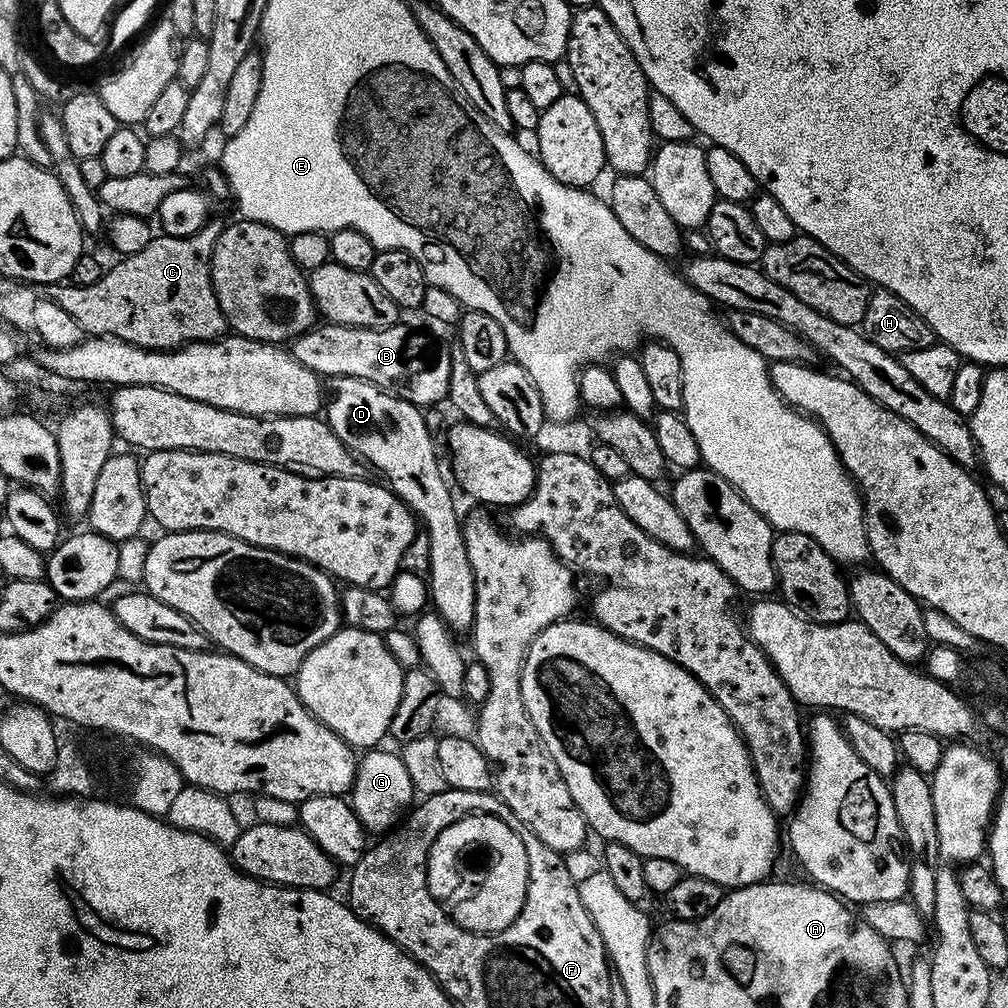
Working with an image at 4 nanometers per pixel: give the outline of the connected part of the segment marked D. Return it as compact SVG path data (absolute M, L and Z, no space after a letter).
M333 376L327 381L326 392L332 397L326 400L326 419L329 426L342 438L342 442L355 452L365 464L376 468L385 476L387 487L393 494L412 511L417 517L422 528L429 532L430 536L430 562L427 570L427 588L431 607L434 609L440 621L448 627L453 634L471 633L474 622L474 602L476 591L474 590L474 570L470 570L470 558L466 554L466 542L462 527L461 513L456 513L456 504L452 501L452 492L440 473L440 460L436 457L436 444L428 433L428 424L417 405L406 402L402 398L392 395L391 392L383 392L378 386L374 386L365 380L350 378L349 376Z

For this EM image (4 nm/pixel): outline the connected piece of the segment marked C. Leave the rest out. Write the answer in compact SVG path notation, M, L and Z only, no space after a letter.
M209 219L200 232L192 236L157 235L144 249L125 255L113 268L105 271L94 286L85 288L50 284L46 288L47 299L58 302L88 336L114 336L139 348L181 348L183 344L197 344L203 340L219 340L225 335L226 321L218 306L218 298L212 289L212 248L220 237L221 221Z

